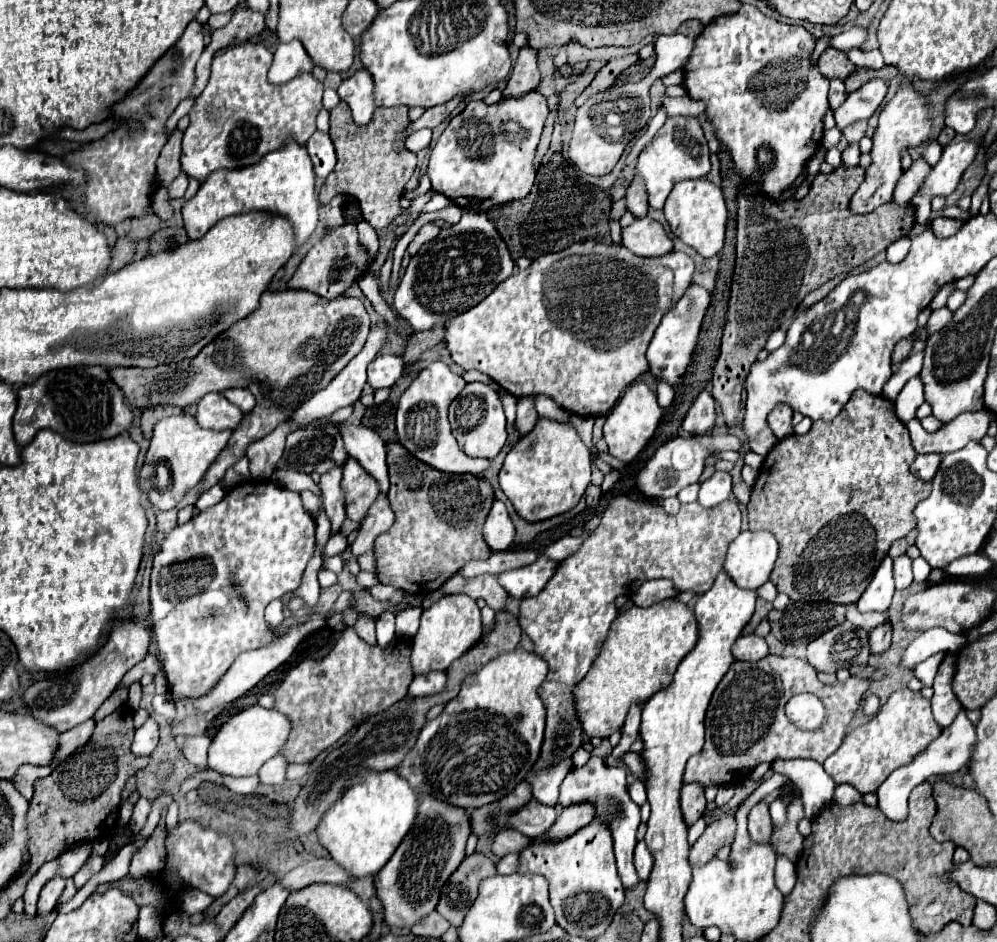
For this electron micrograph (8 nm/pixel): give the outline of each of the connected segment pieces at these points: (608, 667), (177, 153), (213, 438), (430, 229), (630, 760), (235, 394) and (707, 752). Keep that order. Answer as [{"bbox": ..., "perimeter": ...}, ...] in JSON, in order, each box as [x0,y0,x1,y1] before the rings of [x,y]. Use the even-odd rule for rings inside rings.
[{"bbox":[573,600,699,738],"perimeter":[[[661,600],[649,608],[639,608],[631,606],[629,610],[621,612],[613,624],[611,630],[607,632],[605,640],[601,642],[599,654],[593,660],[591,670],[587,676],[573,688],[573,702],[575,702],[575,712],[581,722],[581,728],[587,736],[599,736],[607,738],[615,730],[621,730],[627,710],[633,702],[645,702],[649,700],[655,692],[661,688],[667,688],[673,682],[673,674],[677,664],[685,658],[685,654],[695,646],[699,636],[697,630],[697,620],[693,616],[693,610],[679,602],[679,600]]]},{"bbox":[157,130,181,186],"perimeter":[[[175,130],[157,158],[157,180],[161,186],[169,186],[181,174],[181,132]]]},{"bbox":[139,414,231,510],"perimeter":[[[189,414],[159,420],[153,428],[151,446],[139,474],[141,492],[145,492],[145,496],[157,510],[175,508],[177,502],[181,502],[181,498],[203,480],[207,468],[221,454],[229,436],[231,432],[213,432],[201,428]]]},{"bbox":[407,224,439,256],"perimeter":[[[425,224],[425,226],[419,230],[419,234],[411,240],[407,252],[409,252],[411,256],[415,256],[415,254],[419,252],[419,248],[421,248],[423,244],[431,242],[433,238],[437,238],[437,234],[439,234],[439,226],[437,226],[437,224]]]},{"bbox":[623,752,643,778],"perimeter":[[[627,752],[625,758],[623,758],[623,762],[625,762],[625,766],[629,766],[629,770],[631,770],[637,778],[643,778],[643,762],[641,762],[639,754]]]},{"bbox":[223,388,255,414],"perimeter":[[[229,388],[229,390],[225,390],[223,394],[225,394],[225,398],[227,398],[229,402],[237,404],[245,414],[249,414],[249,412],[253,410],[255,400],[253,400],[253,394],[251,394],[249,390],[245,390],[245,388]]]},{"bbox":[683,656,869,786],"perimeter":[[[765,656],[759,662],[733,662],[727,676],[721,680],[717,690],[713,692],[711,704],[707,708],[707,718],[705,718],[705,746],[699,754],[691,756],[685,768],[685,778],[683,782],[699,782],[703,786],[709,784],[739,784],[759,762],[767,760],[773,762],[775,758],[803,758],[803,760],[815,760],[823,764],[839,746],[843,740],[843,732],[847,724],[851,722],[853,714],[857,712],[865,690],[869,688],[869,680],[851,676],[845,682],[835,682],[835,684],[823,684],[817,678],[817,672],[811,664],[807,664],[801,658],[783,658],[783,656]],[[795,694],[815,694],[819,700],[825,700],[827,708],[827,718],[825,722],[815,730],[815,732],[801,732],[793,726],[793,722],[785,714],[785,704],[791,700]]]}]

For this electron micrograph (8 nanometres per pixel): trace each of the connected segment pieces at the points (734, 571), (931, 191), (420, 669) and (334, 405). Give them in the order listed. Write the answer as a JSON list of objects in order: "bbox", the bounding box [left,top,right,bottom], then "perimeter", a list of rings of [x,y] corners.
[{"bbox":[723,532,777,590],"perimeter":[[[741,532],[727,550],[723,570],[729,578],[745,588],[757,590],[769,580],[777,560],[777,540],[771,532]]]},{"bbox":[911,140,979,224],"perimeter":[[[973,140],[951,142],[949,146],[943,148],[939,162],[931,168],[917,194],[911,198],[917,222],[925,224],[929,220],[931,200],[935,196],[949,196],[957,188],[965,168],[973,162],[977,150],[979,144]]]},{"bbox":[411,594,483,674],"perimeter":[[[449,594],[435,602],[431,608],[423,610],[421,626],[413,636],[411,664],[415,674],[425,674],[429,670],[447,670],[453,660],[457,660],[465,650],[469,650],[483,636],[481,612],[473,598],[465,594]]]},{"bbox":[291,326,387,428],"perimeter":[[[373,326],[371,332],[369,332],[369,336],[367,336],[367,342],[365,342],[363,350],[329,382],[329,386],[325,386],[323,390],[319,390],[317,394],[313,394],[305,404],[301,404],[301,406],[293,412],[291,422],[295,422],[299,428],[305,428],[307,424],[311,424],[311,422],[317,420],[317,418],[327,418],[327,416],[331,416],[335,410],[345,408],[345,406],[349,406],[349,404],[355,404],[355,402],[359,400],[359,396],[361,396],[361,390],[363,390],[365,382],[367,382],[367,366],[375,360],[375,356],[377,356],[379,350],[385,346],[385,342],[387,342],[387,328],[383,328],[383,326]]]}]

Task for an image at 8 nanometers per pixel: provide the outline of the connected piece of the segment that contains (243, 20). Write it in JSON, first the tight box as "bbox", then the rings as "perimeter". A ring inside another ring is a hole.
{"bbox":[209,8,265,52],"perimeter":[[[239,8],[227,26],[213,32],[209,46],[217,52],[227,46],[241,44],[241,42],[249,40],[251,36],[259,34],[263,28],[265,28],[265,22],[263,22],[261,12],[255,12],[249,8]]]}

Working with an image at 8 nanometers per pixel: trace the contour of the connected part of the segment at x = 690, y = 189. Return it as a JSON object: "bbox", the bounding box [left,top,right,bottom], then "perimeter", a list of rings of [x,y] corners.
{"bbox":[665,180,727,258],"perimeter":[[[683,180],[675,184],[667,202],[665,202],[665,218],[671,232],[699,252],[703,258],[717,256],[725,242],[725,228],[727,228],[727,206],[719,186],[711,184],[709,180]]]}

